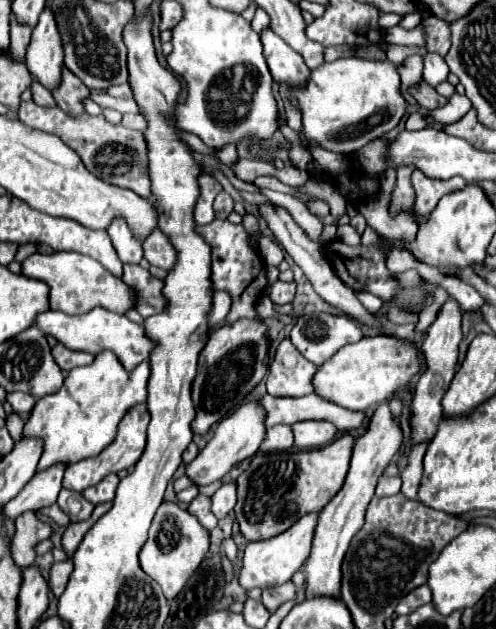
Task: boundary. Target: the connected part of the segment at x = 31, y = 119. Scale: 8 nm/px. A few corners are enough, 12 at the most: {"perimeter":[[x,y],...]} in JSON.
{"perimeter":[[22,102],[18,118],[60,136],[100,180],[150,196],[142,132]]}

